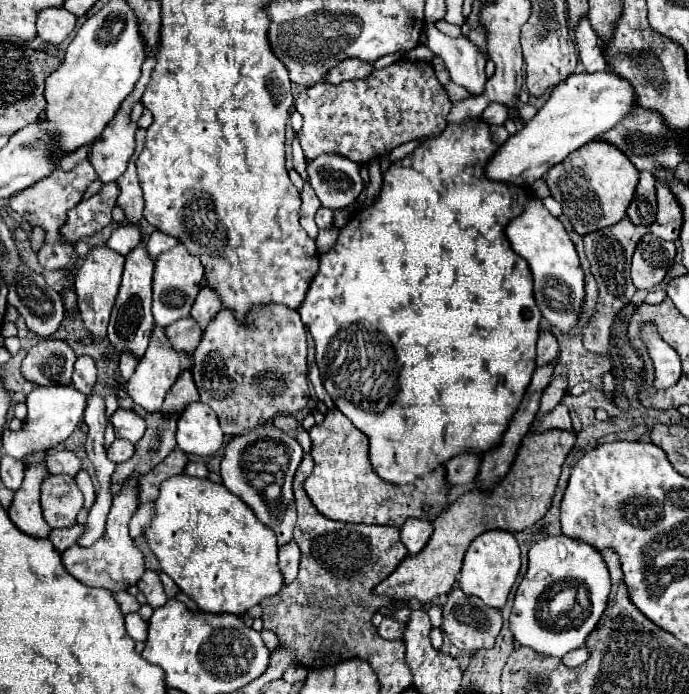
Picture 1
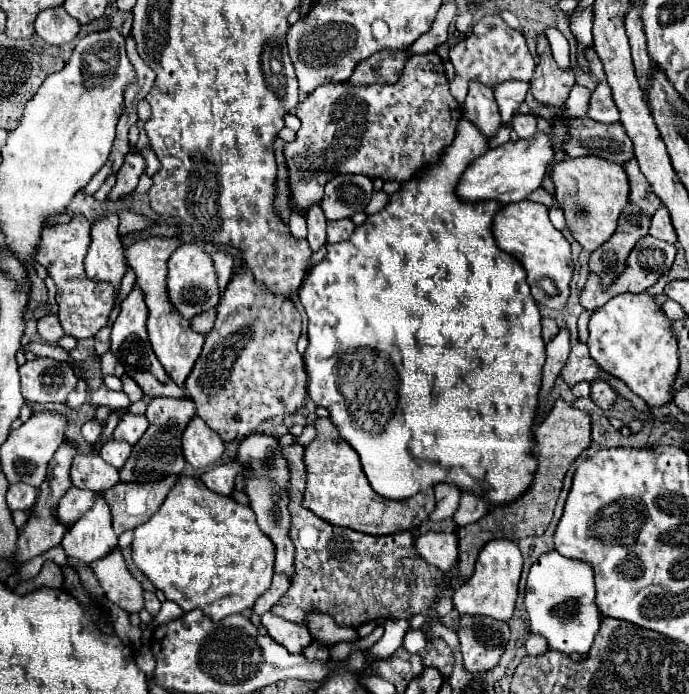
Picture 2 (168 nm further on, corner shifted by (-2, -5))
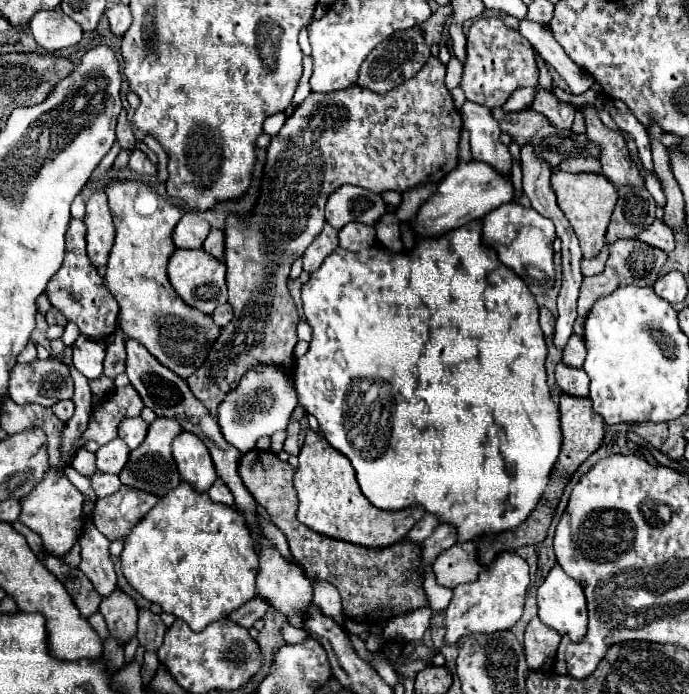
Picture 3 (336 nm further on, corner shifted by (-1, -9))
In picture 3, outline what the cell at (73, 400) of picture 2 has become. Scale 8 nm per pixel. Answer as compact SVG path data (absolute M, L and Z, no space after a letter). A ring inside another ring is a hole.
M58 401L58 405L54 405L52 411L56 413L58 419L68 421L74 415L74 401Z

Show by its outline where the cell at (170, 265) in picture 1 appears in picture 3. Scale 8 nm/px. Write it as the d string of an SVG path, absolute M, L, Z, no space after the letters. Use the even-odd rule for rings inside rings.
M176 249L168 261L168 279L182 301L202 313L212 313L218 305L226 303L226 265L202 249Z

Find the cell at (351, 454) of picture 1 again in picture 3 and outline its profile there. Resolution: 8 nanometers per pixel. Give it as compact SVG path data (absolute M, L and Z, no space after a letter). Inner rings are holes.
M308 429L304 445L298 455L298 471L294 473L294 487L298 493L298 521L310 529L332 539L350 541L364 547L388 547L402 541L416 521L426 513L422 505L406 507L400 511L384 511L374 507L356 481L356 471L346 455L332 449L318 431Z

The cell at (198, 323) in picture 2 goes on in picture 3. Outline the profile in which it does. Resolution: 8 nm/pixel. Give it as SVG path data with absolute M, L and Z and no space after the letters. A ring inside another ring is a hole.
M218 305L216 307L216 311L212 313L212 319L214 319L214 323L218 325L218 327L224 327L230 319L232 319L232 309L230 309L230 305Z

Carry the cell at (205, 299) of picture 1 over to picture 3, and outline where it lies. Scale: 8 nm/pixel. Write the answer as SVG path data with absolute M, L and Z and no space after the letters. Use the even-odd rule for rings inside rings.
M210 231L202 249L206 253L210 253L212 257L224 257L224 233L222 231Z

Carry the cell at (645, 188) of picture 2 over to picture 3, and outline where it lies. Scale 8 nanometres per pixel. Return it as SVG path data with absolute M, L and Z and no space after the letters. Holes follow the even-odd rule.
M584 105L586 115L586 135L594 143L600 143L602 171L616 187L644 187L644 177L640 175L636 163L628 155L626 141L612 129L608 129L596 115L592 105Z

